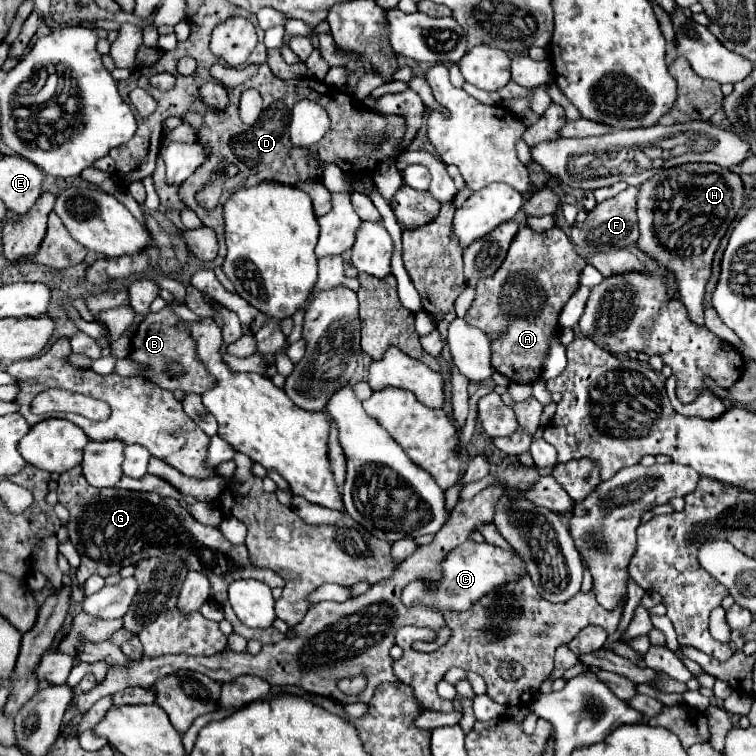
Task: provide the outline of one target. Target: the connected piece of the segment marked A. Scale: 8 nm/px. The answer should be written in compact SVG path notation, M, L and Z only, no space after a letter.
M527 226L519 228L501 268L493 276L481 278L477 282L475 300L465 314L465 322L483 330L485 334L507 330L507 334L501 340L491 342L491 364L497 372L515 382L535 382L541 376L541 366L549 350L549 340L553 338L559 326L557 324L559 312L563 310L565 302L573 296L573 292L579 288L579 274L583 268L585 260L575 252L573 244L569 242L569 238L561 228L551 228L545 234L527 230Z

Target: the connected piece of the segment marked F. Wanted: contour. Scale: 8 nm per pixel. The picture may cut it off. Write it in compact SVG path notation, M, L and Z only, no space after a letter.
M629 186L619 196L597 204L597 208L587 216L585 222L575 224L571 228L571 242L577 246L577 250L579 252L613 252L637 242L639 238L637 194L639 194L639 186Z

